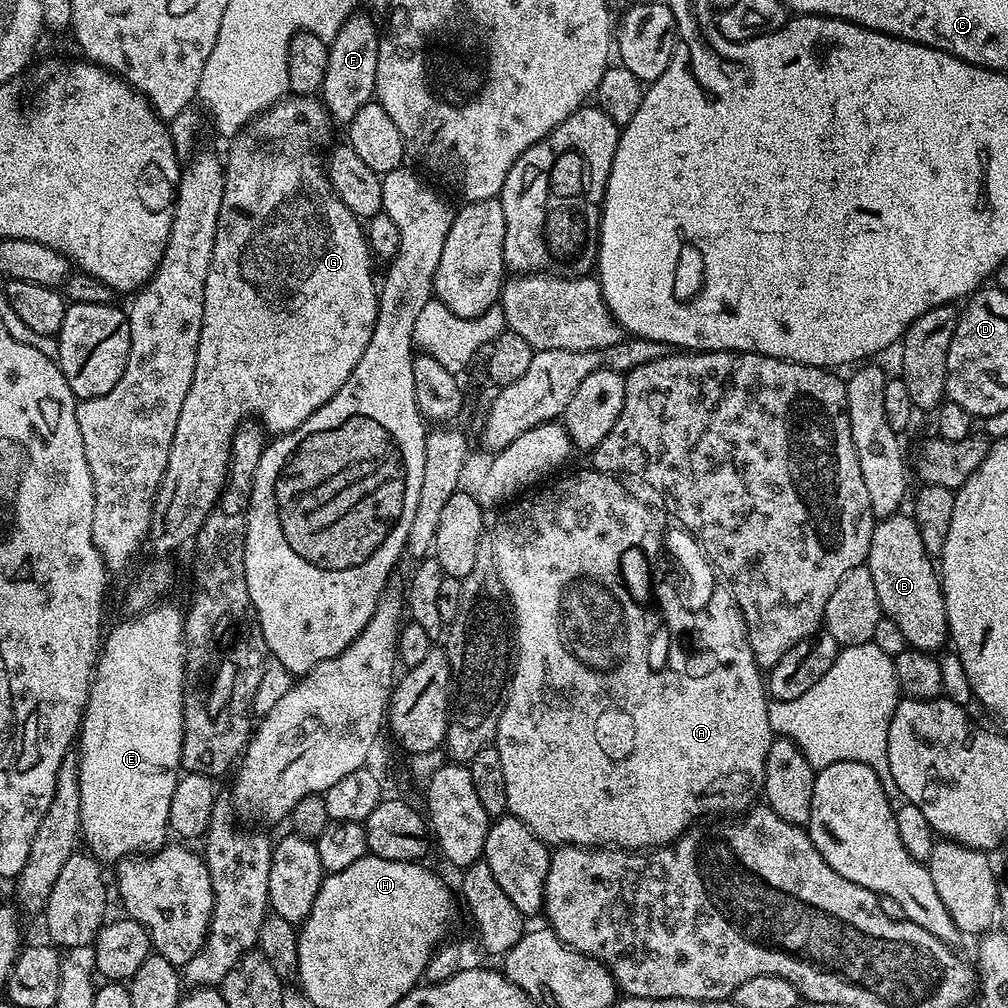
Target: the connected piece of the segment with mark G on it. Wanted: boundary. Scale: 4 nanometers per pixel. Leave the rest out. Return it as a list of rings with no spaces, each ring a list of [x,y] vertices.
[[[289,95],[275,104],[267,112],[260,113],[239,136],[231,141],[232,149],[226,156],[224,170],[224,193],[222,206],[218,214],[218,230],[214,238],[214,254],[210,258],[210,270],[206,274],[206,290],[204,291],[204,313],[202,314],[202,330],[198,338],[194,378],[190,382],[190,390],[186,394],[186,402],[182,402],[182,414],[178,414],[178,422],[174,430],[174,442],[170,446],[170,458],[166,462],[166,470],[160,485],[164,488],[176,488],[172,492],[172,500],[164,500],[164,504],[154,504],[154,515],[150,529],[150,544],[160,552],[168,552],[171,548],[180,548],[184,543],[195,541],[198,530],[206,522],[210,510],[220,500],[224,492],[224,484],[228,480],[228,463],[232,457],[232,439],[236,428],[243,420],[258,418],[265,429],[272,434],[292,432],[310,414],[314,414],[334,394],[340,393],[347,378],[362,363],[366,350],[372,342],[374,326],[378,323],[378,284],[372,281],[372,264],[374,257],[368,251],[368,238],[361,221],[353,214],[346,202],[338,198],[334,186],[328,180],[328,173],[322,163],[322,156],[316,153],[316,136],[324,136],[328,132],[330,117],[328,109],[316,96]]]

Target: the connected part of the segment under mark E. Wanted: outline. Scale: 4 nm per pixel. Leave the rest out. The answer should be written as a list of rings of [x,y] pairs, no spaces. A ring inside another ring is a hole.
[[[157,603],[155,606],[141,611],[133,620],[120,624],[112,633],[102,640],[100,658],[96,662],[96,675],[92,677],[92,693],[88,696],[88,704],[84,708],[84,720],[78,733],[78,786],[81,788],[81,820],[79,835],[88,845],[87,851],[100,862],[112,860],[119,862],[137,854],[151,854],[157,848],[163,848],[169,839],[168,819],[170,818],[170,798],[174,798],[174,786],[182,775],[180,755],[182,754],[182,738],[184,737],[184,661],[186,645],[184,642],[185,613],[179,612],[172,604]]]

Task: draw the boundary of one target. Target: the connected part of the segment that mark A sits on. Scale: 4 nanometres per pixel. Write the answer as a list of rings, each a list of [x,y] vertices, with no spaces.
[[[587,471],[564,476],[561,480],[553,479],[549,488],[537,487],[533,496],[525,495],[520,498],[525,500],[517,499],[517,504],[506,509],[493,528],[491,525],[494,562],[508,599],[514,602],[514,671],[502,718],[498,722],[494,747],[501,755],[507,811],[518,817],[545,844],[647,850],[671,845],[673,840],[684,835],[701,818],[713,814],[740,814],[753,807],[755,800],[752,799],[761,795],[764,786],[766,754],[774,739],[768,717],[770,697],[766,691],[765,677],[750,650],[748,627],[738,602],[732,596],[732,589],[724,586],[714,592],[706,614],[700,616],[700,624],[692,628],[692,640],[680,644],[679,630],[668,628],[668,620],[674,619],[676,611],[682,608],[682,596],[664,589],[663,580],[668,576],[669,564],[665,551],[665,525],[660,525],[655,510],[643,504],[638,497],[631,496],[616,481],[619,479],[615,475]]]

